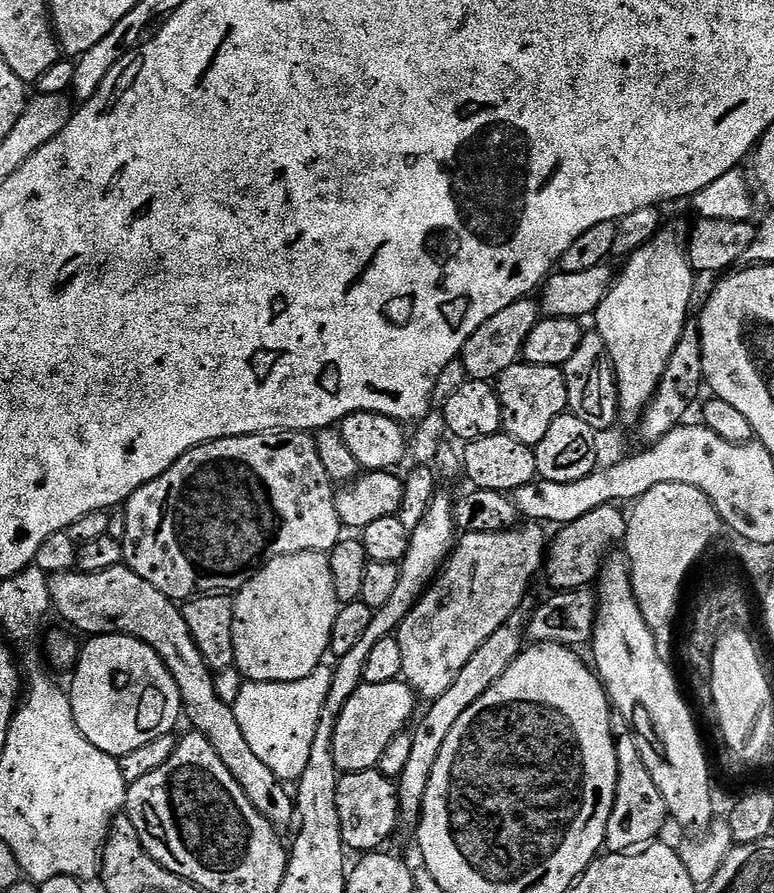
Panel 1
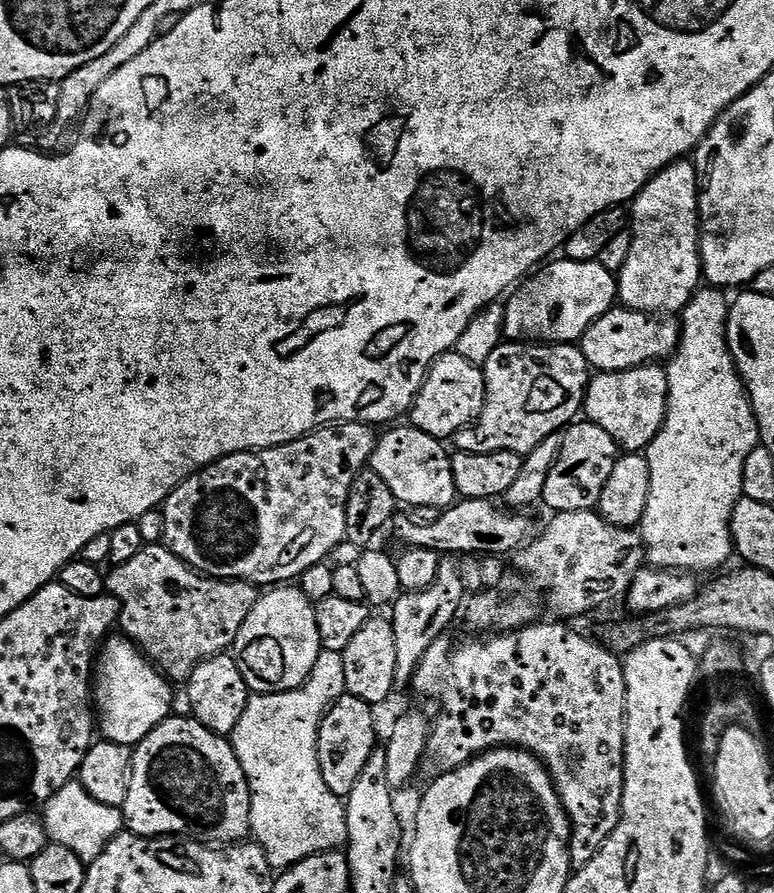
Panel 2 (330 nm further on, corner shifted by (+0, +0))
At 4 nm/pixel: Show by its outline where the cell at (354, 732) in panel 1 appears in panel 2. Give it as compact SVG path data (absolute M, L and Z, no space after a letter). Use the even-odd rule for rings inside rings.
M345 694L324 716L319 728L318 754L322 778L330 792L345 799L353 790L362 768L377 745L371 705Z

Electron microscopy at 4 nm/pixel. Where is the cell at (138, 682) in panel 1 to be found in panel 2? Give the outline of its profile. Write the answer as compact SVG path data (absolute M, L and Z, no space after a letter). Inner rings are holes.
M112 634L105 639L98 652L94 680L94 708L98 713L98 732L103 739L115 744L140 744L146 734L150 734L150 730L168 719L172 711L173 685L123 634Z

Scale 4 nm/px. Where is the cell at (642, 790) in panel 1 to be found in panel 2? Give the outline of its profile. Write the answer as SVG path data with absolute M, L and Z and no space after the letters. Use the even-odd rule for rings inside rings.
M537 622L529 624L527 628L517 628L515 630L505 631L503 634L492 634L487 638L476 638L480 640L468 640L465 644L460 644L452 652L452 644L448 641L448 638L441 638L434 642L434 646L430 646L430 650L426 650L426 658L422 658L422 662L418 666L418 670L414 674L412 683L410 685L411 691L416 691L420 696L433 696L436 699L436 704L440 707L440 713L437 714L436 720L434 716L434 723L431 725L428 734L428 751L426 753L427 763L432 763L433 773L443 774L445 772L457 772L463 764L468 764L475 757L492 751L493 748L523 748L524 751L532 753L537 756L539 760L543 760L545 768L552 776L552 782L556 785L556 793L560 796L560 801L564 803L564 809L568 812L568 820L572 823L572 841L568 843L568 849L570 850L570 858L572 859L573 869L579 870L584 868L589 862L596 857L598 850L602 850L602 846L610 838L610 834L614 834L614 830L618 826L620 821L620 807L622 806L622 794L624 793L624 719L628 717L628 703L626 702L626 678L624 677L624 670L621 667L622 660L617 653L609 650L599 639L591 640L588 636L583 636L580 632L575 632L572 628L567 628L567 623L556 622L560 624L544 624L545 622Z

